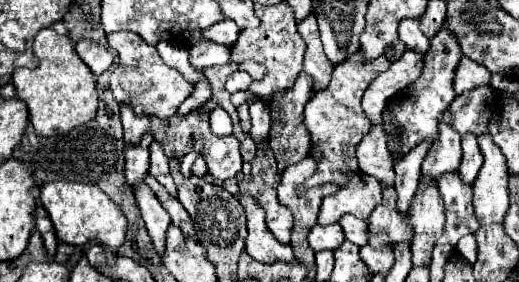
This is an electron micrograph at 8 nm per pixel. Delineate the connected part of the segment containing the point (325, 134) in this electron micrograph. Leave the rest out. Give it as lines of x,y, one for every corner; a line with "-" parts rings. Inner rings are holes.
357,52
351,58
347,58
343,64
335,66
333,78
323,92
317,92
311,96
311,100
305,106
303,124
309,130
311,140
315,140
309,156
317,162
317,170
305,184
297,188
299,194
305,194
309,188
317,188
321,184
335,184
343,188
349,182
349,176
355,176
359,172
357,158
355,158
355,146
371,130
371,122
361,108
361,96
367,90
367,86
377,78
377,74
389,68
389,64
391,62
385,56
365,64
361,60
361,54

